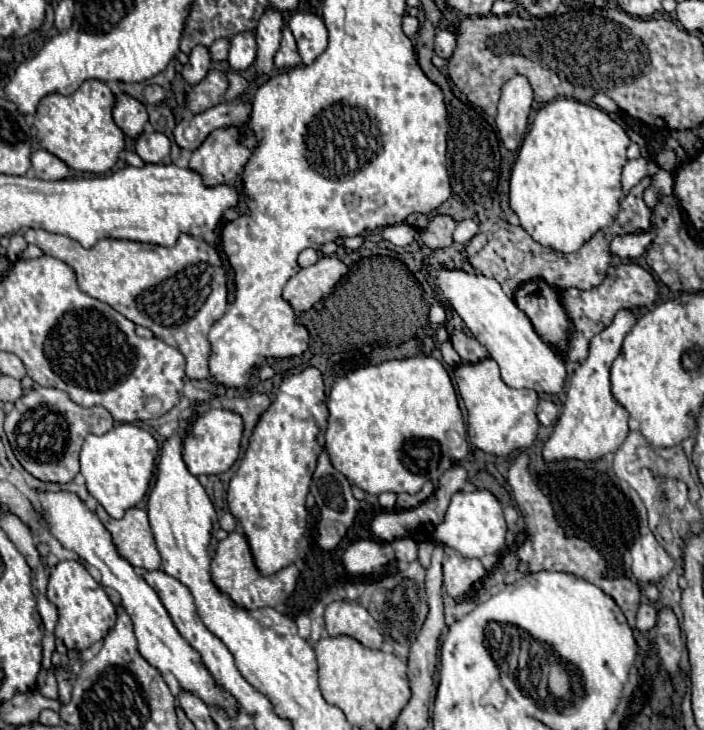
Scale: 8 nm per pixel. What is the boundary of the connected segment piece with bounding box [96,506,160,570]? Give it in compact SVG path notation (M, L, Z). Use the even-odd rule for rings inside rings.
M98 506L96 516L112 534L112 542L124 560L142 570L160 568L160 554L154 544L148 516L144 510L130 508L124 514L124 518L114 520L112 516L108 516L108 512L102 506Z

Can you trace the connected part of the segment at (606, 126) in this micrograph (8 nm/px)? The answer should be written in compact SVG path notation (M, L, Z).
M556 98L552 102L548 102L546 106L540 108L540 112L536 114L532 126L530 126L530 132L526 134L524 142L522 142L522 148L520 148L520 154L518 154L518 160L512 168L512 176L510 176L510 208L518 214L520 218L520 226L536 240L540 242L542 246L548 246L552 250L558 250L558 252L576 252L584 242L588 242L588 238L592 238L592 234L596 234L598 230L602 230L604 226L610 226L618 214L618 200L622 196L622 184L620 184L620 176L622 176L622 168L626 164L626 148L630 144L630 138L626 134L626 130L614 122L606 112L602 112L600 108L596 106L590 106L590 104L582 104L574 98Z

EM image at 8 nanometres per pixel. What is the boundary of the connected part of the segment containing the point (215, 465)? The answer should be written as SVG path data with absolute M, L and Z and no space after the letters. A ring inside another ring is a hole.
M208 408L198 414L196 420L186 428L182 440L182 456L190 474L222 474L226 472L238 458L242 438L242 418L234 412L222 408Z

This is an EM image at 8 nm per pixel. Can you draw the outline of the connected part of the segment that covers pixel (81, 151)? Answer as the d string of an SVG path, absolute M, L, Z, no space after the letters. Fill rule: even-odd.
M86 80L72 96L46 94L36 108L40 148L58 156L76 172L110 172L124 148L124 134L112 120L114 100L112 90L100 80Z

